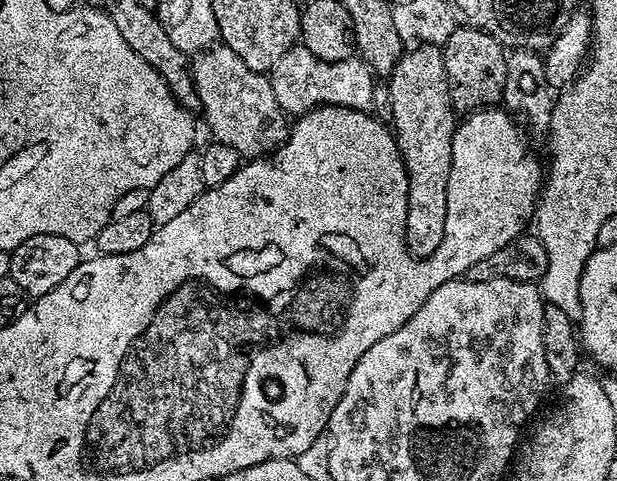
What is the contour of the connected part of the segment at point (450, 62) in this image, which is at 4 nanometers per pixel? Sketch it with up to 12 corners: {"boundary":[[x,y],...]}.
{"boundary":[[457,26],[442,49],[456,113],[502,101],[507,52]]}

